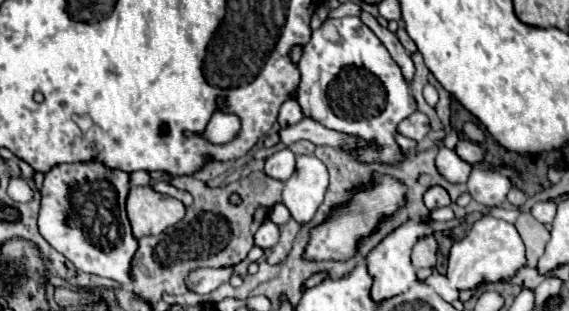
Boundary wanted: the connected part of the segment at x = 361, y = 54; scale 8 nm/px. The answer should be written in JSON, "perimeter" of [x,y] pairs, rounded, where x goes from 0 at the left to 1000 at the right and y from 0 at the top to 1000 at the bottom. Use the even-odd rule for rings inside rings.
{"perimeter":[[[629,51],[576,58],[552,96],[545,135],[534,148],[524,219],[524,334],[531,341],[534,373],[559,386],[573,412],[601,418],[671,469],[668,482],[626,482],[640,521],[696,527],[707,514],[692,431],[696,405],[731,354],[728,315],[678,148]]]}

